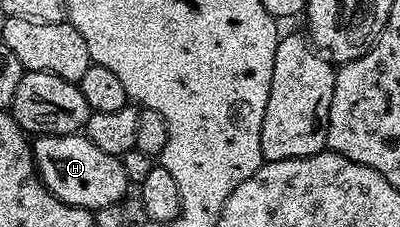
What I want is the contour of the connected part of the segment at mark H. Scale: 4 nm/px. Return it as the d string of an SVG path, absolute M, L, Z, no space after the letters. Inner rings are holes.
M85 135L39 136L33 142L32 152L38 180L49 193L64 203L97 211L127 196L128 182L122 158L108 155L108 151L100 151L100 147L96 147L96 143L89 141Z

